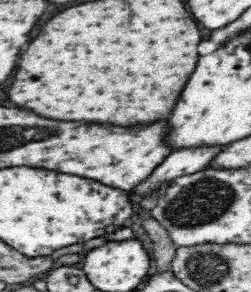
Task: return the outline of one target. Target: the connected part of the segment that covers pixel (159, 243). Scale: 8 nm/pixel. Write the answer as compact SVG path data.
M152 215L142 223L142 227L154 243L152 257L157 261L157 271L171 270L170 263L175 257L177 245L169 236L169 232Z

